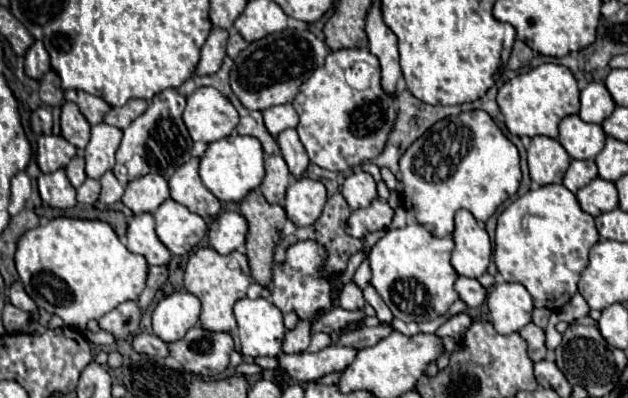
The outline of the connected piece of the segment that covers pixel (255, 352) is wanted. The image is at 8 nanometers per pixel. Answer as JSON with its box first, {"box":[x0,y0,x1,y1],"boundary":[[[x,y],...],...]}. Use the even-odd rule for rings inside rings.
{"box":[234,297,284,357],"boundary":[[[264,297],[240,299],[234,305],[234,317],[238,321],[242,355],[266,357],[282,351],[284,323],[282,311],[274,303]]]}

